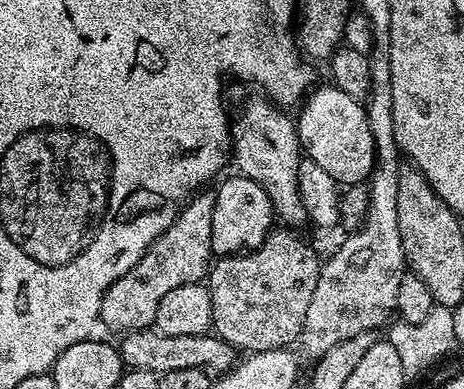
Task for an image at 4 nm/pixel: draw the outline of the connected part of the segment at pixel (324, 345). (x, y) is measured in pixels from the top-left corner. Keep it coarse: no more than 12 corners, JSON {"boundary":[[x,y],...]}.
{"boundary":[[365,107],[364,227],[321,264],[302,328],[321,356],[377,330],[408,267],[392,109]]}

